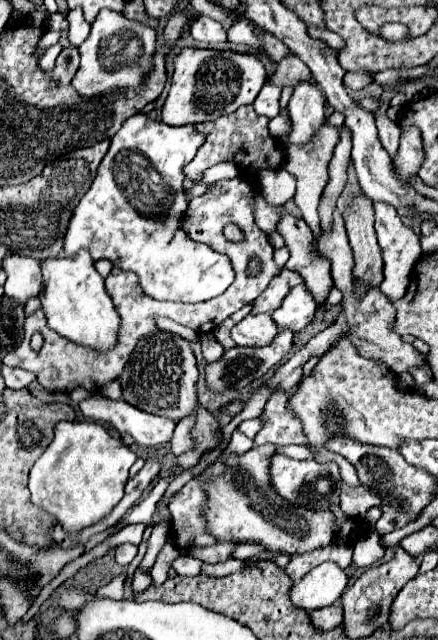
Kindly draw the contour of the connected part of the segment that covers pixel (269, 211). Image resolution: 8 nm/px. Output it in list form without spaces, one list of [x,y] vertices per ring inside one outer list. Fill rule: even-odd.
[[[261,194],[253,196],[253,214],[255,214],[255,224],[265,232],[265,234],[271,234],[275,230],[275,224],[279,222],[277,218],[277,210],[273,206],[269,206],[265,202],[265,198]]]

